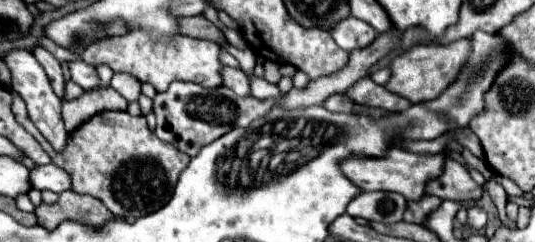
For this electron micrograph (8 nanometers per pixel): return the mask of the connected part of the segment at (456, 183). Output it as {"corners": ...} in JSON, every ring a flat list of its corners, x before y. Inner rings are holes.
{"corners":[[447,159,445,171,443,171,441,179,431,181,427,185,427,191,425,193,427,195,435,195,435,197,439,197,443,201,445,199,451,199,451,201,473,199,473,201,477,201,483,195,483,187,479,187,471,179,469,171,461,163,457,163,453,159]]}

